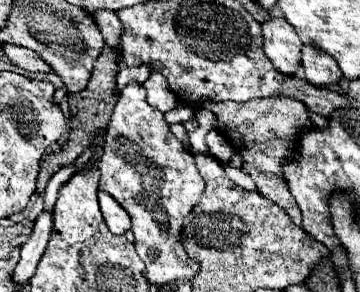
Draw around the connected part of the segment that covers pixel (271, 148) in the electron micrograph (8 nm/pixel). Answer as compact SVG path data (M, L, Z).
M276 95L276 97L264 97L264 99L252 99L246 103L236 103L236 101L220 101L214 103L210 99L200 101L204 109L210 109L216 119L218 119L218 135L222 135L234 149L236 155L242 157L244 165L242 171L254 181L258 191L284 207L288 215L300 225L302 215L298 203L292 199L292 193L288 191L284 177L280 175L280 159L288 155L288 147L292 147L292 135L296 135L296 127L304 127L304 123L310 123L308 113L304 103Z

